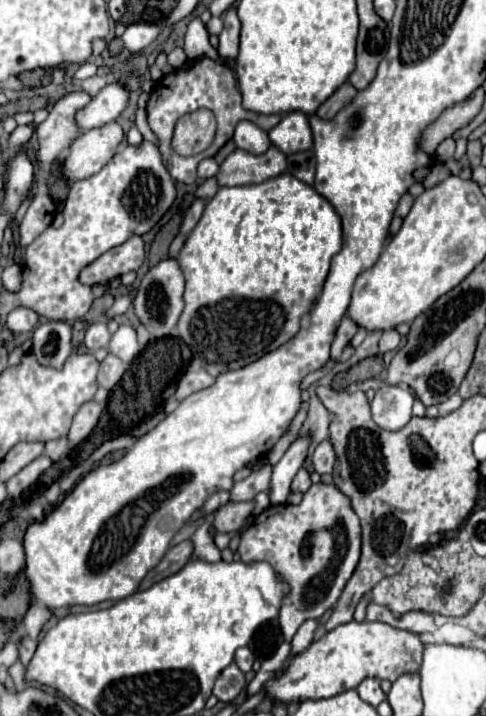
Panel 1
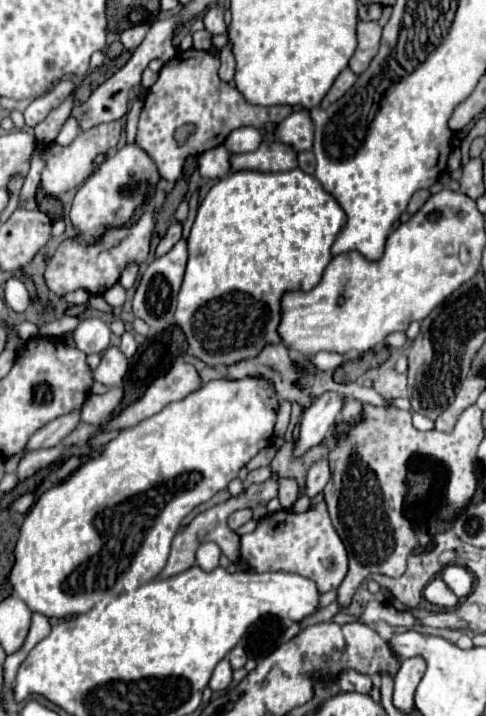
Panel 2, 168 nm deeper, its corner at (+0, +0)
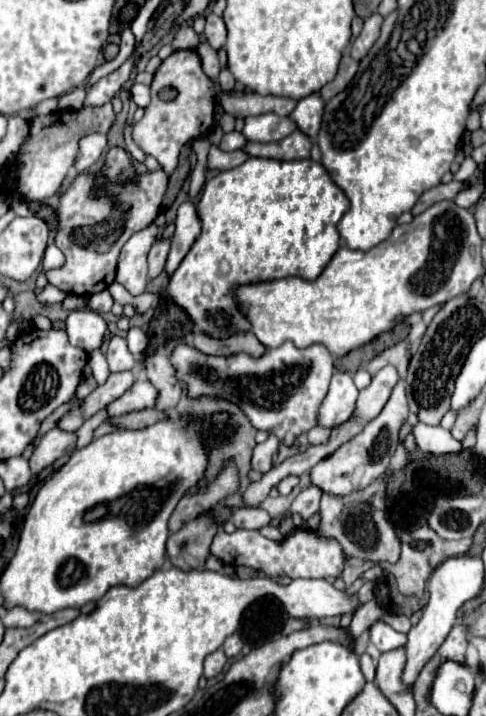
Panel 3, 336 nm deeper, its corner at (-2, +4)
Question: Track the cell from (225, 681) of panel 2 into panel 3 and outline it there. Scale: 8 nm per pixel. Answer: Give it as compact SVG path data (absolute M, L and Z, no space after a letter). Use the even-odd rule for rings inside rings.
M218 648L216 652L208 654L208 656L206 656L206 660L204 660L204 676L206 676L206 678L214 678L214 676L218 676L218 674L222 672L224 664L226 664L224 650L222 650L222 648Z

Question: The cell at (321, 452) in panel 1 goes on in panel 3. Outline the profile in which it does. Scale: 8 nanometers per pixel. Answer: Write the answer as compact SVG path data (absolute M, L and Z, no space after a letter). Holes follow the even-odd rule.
M308 486L304 492L300 492L298 494L298 498L292 502L292 506L290 506L290 512L288 512L288 516L292 516L292 514L300 514L302 518L304 518L304 522L310 518L310 516L314 516L320 508L318 508L318 504L320 504L320 490L318 488L314 488L314 486Z

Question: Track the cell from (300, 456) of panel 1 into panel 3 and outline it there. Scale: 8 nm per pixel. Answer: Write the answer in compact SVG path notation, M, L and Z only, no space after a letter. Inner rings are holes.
M336 372L330 382L328 396L324 398L320 406L320 426L332 428L340 426L340 422L346 422L352 416L352 410L356 408L358 388L354 386L352 374L348 372Z

